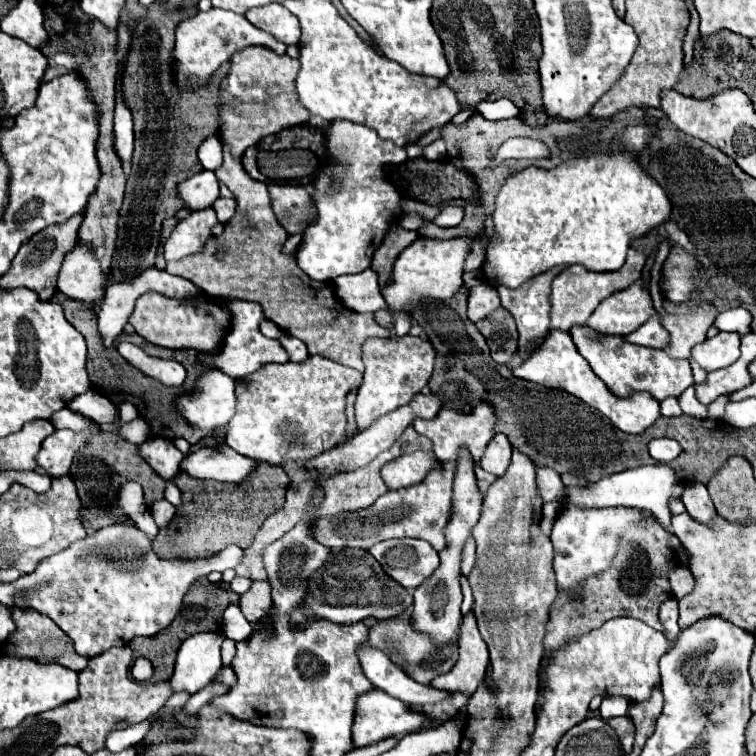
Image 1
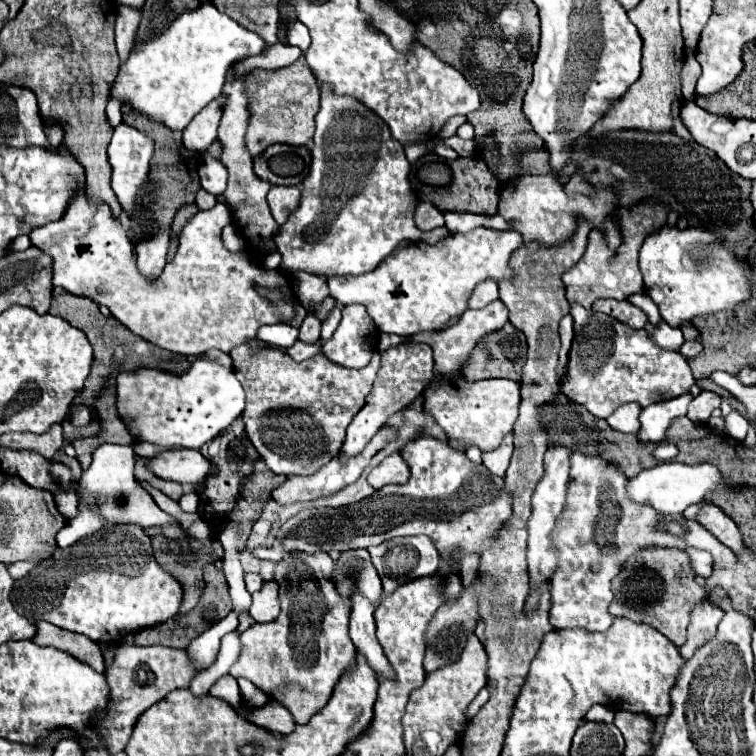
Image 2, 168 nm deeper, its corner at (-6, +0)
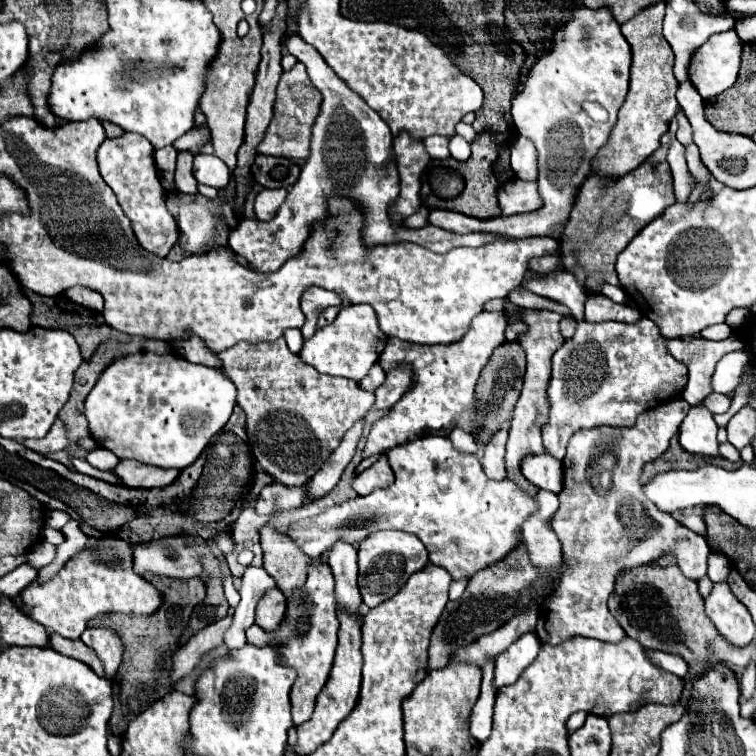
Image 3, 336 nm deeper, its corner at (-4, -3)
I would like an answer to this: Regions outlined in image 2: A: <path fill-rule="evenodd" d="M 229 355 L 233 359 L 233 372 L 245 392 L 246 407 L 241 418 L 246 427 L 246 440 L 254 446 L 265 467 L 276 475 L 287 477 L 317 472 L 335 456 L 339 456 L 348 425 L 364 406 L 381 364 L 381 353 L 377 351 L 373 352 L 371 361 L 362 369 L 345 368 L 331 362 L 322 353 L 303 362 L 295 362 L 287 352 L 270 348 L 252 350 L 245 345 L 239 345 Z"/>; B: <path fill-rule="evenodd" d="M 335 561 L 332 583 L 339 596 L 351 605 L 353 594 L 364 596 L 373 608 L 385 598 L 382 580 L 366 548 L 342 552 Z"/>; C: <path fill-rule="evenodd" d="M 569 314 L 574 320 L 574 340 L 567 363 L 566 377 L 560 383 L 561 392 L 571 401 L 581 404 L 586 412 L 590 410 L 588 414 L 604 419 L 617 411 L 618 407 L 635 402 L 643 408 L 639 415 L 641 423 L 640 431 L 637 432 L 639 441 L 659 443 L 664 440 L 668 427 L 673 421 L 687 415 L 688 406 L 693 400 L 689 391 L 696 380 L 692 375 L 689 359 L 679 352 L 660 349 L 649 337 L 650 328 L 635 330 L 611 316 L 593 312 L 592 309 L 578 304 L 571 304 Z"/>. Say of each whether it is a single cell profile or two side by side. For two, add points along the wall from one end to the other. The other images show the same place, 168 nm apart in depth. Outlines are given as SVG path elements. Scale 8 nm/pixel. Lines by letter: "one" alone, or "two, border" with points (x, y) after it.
A: one
B: one
C: two, border (688, 393), (681, 393), (669, 399), (650, 403), (643, 409)

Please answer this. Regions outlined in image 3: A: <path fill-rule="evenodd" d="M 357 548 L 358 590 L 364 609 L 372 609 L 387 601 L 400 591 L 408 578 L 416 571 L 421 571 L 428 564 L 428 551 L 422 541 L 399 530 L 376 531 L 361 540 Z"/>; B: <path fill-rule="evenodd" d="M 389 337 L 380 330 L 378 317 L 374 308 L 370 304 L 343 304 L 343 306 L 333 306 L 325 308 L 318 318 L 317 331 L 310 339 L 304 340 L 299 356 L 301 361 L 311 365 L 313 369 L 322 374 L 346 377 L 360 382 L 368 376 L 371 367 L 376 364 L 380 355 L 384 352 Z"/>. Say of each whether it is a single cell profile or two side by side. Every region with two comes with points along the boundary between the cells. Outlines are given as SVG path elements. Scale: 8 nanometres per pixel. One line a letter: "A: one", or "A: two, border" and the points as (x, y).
A: one
B: two, border (341, 306), (330, 322), (317, 328)

